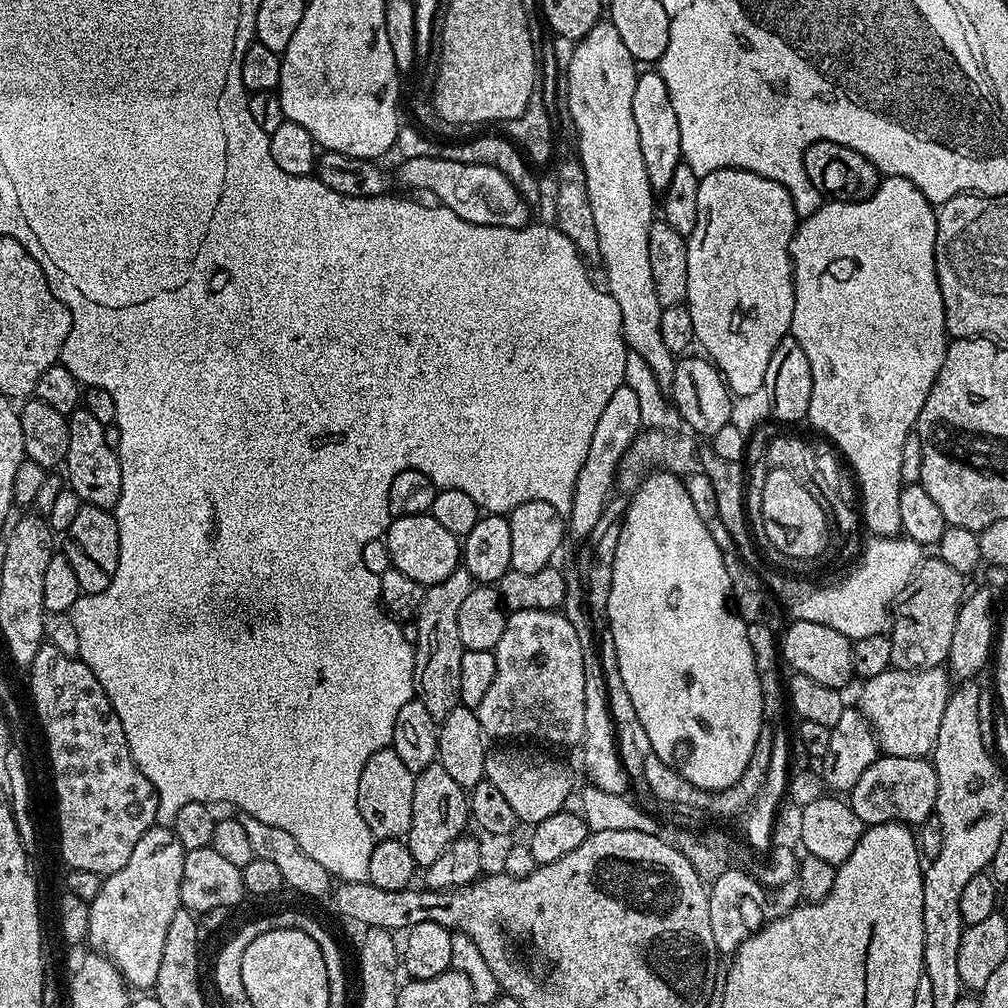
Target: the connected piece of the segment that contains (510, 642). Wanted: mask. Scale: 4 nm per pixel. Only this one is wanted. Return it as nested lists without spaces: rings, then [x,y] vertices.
[[[536,608],[511,613],[506,622],[506,630],[502,630],[502,638],[498,638],[498,646],[494,651],[494,682],[486,698],[482,698],[474,710],[485,737],[497,736],[500,742],[508,742],[511,741],[508,740],[511,736],[529,736],[532,740],[545,740],[548,744],[579,745],[584,739],[586,726],[586,674],[582,670],[584,651],[567,616],[556,610],[539,612]]]

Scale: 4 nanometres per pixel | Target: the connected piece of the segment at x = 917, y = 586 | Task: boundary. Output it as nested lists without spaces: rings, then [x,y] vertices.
[[[939,558],[925,559],[904,591],[900,593],[890,616],[893,668],[917,672],[919,668],[938,668],[947,661],[950,642],[954,639],[954,622],[966,595],[965,573],[946,566]]]

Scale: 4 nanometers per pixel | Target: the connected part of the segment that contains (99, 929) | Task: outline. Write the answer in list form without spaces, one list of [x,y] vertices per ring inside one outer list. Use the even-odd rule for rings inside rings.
[[[153,826],[146,830],[146,834],[142,834],[142,838],[138,838],[138,846],[134,846],[130,862],[126,862],[122,870],[104,877],[102,890],[98,890],[98,898],[89,903],[90,926],[87,943],[93,944],[96,947],[93,949],[99,955],[108,957],[133,989],[151,989],[158,978],[158,966],[162,966],[162,946],[166,946],[166,930],[170,930],[170,918],[174,918],[174,914],[182,907],[180,891],[184,853],[182,842],[178,842],[171,827]]]

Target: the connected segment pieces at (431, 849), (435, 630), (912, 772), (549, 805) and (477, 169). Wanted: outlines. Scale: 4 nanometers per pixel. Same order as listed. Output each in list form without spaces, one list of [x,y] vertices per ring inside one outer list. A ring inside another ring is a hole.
[[[433,762],[422,771],[415,773],[414,810],[410,810],[410,830],[406,843],[410,854],[414,854],[414,862],[418,866],[427,866],[434,862],[450,846],[450,842],[469,827],[470,813],[468,811],[469,793],[446,770],[442,770],[439,762]]]
[[[461,566],[450,574],[450,578],[442,578],[442,582],[429,584],[425,587],[424,597],[420,603],[420,608],[416,611],[415,622],[418,626],[418,642],[414,645],[416,661],[414,662],[414,682],[416,683],[415,695],[430,710],[430,718],[441,721],[450,714],[460,704],[460,687],[462,686],[462,638],[458,638],[458,610],[462,607],[462,602],[466,594],[474,587],[472,576]]]
[[[879,755],[848,793],[847,802],[865,827],[891,822],[917,826],[933,815],[937,802],[937,772],[925,757],[898,758]]]
[[[500,746],[497,752],[489,751],[484,775],[487,780],[494,782],[494,786],[498,786],[499,792],[506,797],[506,802],[510,802],[517,821],[521,825],[534,826],[567,805],[564,803],[572,792],[572,776],[566,765],[559,764],[540,752],[508,747],[512,746]]]
[[[433,154],[422,158],[401,159],[396,168],[396,180],[404,188],[413,188],[416,192],[429,192],[437,196],[439,203],[449,208],[458,218],[478,226],[506,226],[507,228],[523,228],[529,223],[529,205],[526,203],[521,189],[514,183],[513,177],[502,174],[489,164],[467,164],[446,158],[443,154]]]

